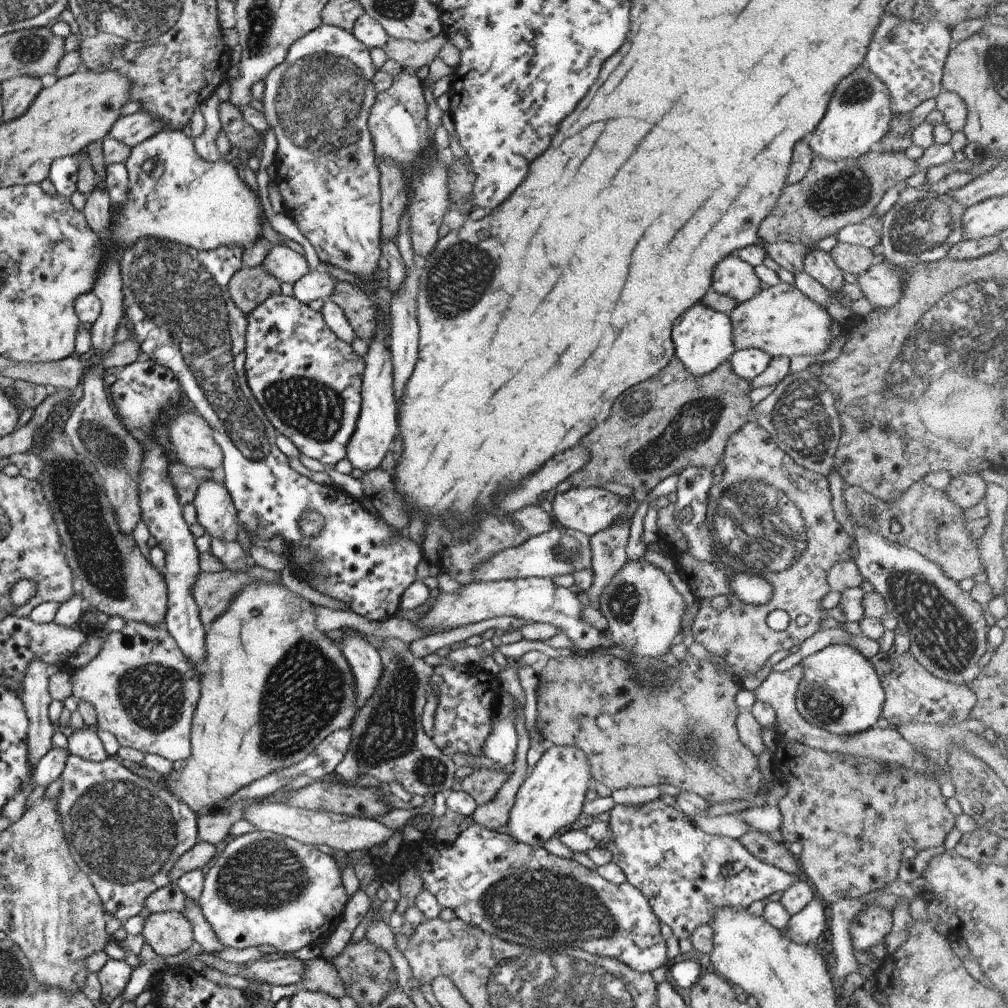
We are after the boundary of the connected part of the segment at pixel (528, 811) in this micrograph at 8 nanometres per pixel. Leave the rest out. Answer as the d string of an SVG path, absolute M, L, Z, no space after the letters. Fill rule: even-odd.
M551 746L543 752L531 774L519 786L502 831L527 847L543 847L561 828L578 818L586 801L586 793L591 790L591 779L586 756L579 749Z

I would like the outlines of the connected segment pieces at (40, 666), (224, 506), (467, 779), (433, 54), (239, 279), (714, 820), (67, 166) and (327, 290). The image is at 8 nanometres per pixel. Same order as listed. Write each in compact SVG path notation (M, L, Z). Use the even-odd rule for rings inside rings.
M33 659L28 664L21 681L22 692L19 698L29 722L26 744L33 770L34 765L50 750L50 739L57 728L48 720L48 705L51 702L48 679L51 668L40 659Z
M212 479L200 481L190 504L195 509L197 523L209 537L235 541L240 524L223 484Z
M501 766L499 768L471 769L468 776L462 776L461 791L469 794L476 806L490 802L499 788L508 780L507 770Z
M442 32L438 36L421 43L406 39L396 40L389 37L387 43L381 49L387 59L395 61L401 68L411 67L418 70L422 66L427 67L437 57L443 42L445 42L445 36Z
M258 265L255 268L241 267L229 280L228 294L231 301L235 304L235 307L247 315L259 306L259 304L262 304L268 297L280 295L280 283L281 282L266 272L263 265Z
M735 813L714 817L706 814L703 816L696 815L695 817L691 817L691 822L693 822L699 830L703 830L705 834L726 836L735 840L751 829L743 820L739 820L739 818L735 816Z
M77 155L65 156L53 160L48 178L57 195L69 199L76 190L77 170L80 160Z
M318 268L305 274L293 284L293 294L298 302L308 305L318 298L325 300L334 292L336 279Z

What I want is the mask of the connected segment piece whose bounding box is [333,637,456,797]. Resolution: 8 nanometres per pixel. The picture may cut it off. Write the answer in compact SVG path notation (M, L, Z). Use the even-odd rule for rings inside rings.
M397 638L382 640L376 652L380 659L382 673L377 680L373 693L364 700L364 704L357 712L350 725L350 740L343 759L335 766L333 776L347 785L355 782L359 776L371 776L379 783L381 789L387 789L387 785L396 782L410 795L425 797L436 792L447 794L451 791L451 785L455 781L456 767L449 756L442 754L439 748L423 732L421 727L421 715L425 704L426 689L434 670L430 660L415 657L408 648Z

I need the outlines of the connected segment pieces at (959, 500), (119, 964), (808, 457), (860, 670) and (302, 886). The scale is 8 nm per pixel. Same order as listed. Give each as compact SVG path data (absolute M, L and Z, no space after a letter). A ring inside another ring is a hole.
M961 474L951 477L944 491L957 508L966 508L982 499L985 488L986 484L977 474Z
M109 958L97 973L101 985L99 999L107 1006L124 991L130 978L132 968L124 961Z
M807 367L786 374L768 396L755 404L754 409L757 424L795 464L824 477L831 472L841 432L840 421L831 392L816 376L807 372Z
M829 644L806 656L800 663L803 676L795 692L794 705L807 724L837 736L863 732L876 724L881 714L884 692L879 675L861 652L847 644Z
M253 831L233 838L207 870L198 908L225 948L244 949L269 944L277 953L290 953L303 946L316 945L317 940L339 922L347 901L333 857L319 852L313 845L297 843L290 837Z

